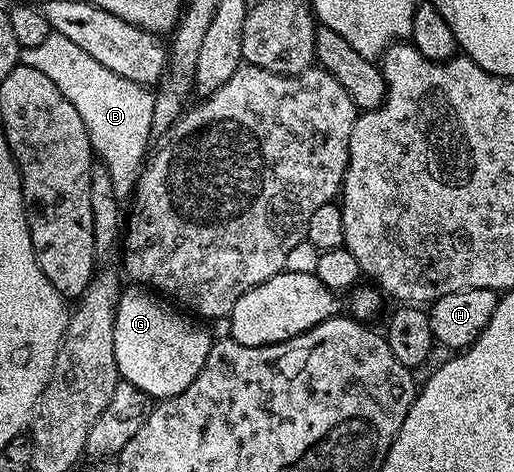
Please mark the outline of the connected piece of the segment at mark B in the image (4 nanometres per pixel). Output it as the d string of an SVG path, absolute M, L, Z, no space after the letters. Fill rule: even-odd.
M55 32L40 45L22 48L20 64L45 74L77 110L90 134L92 152L109 169L115 195L120 201L126 200L134 192L145 161L145 149L153 135L154 92L144 84L113 73L85 49Z

